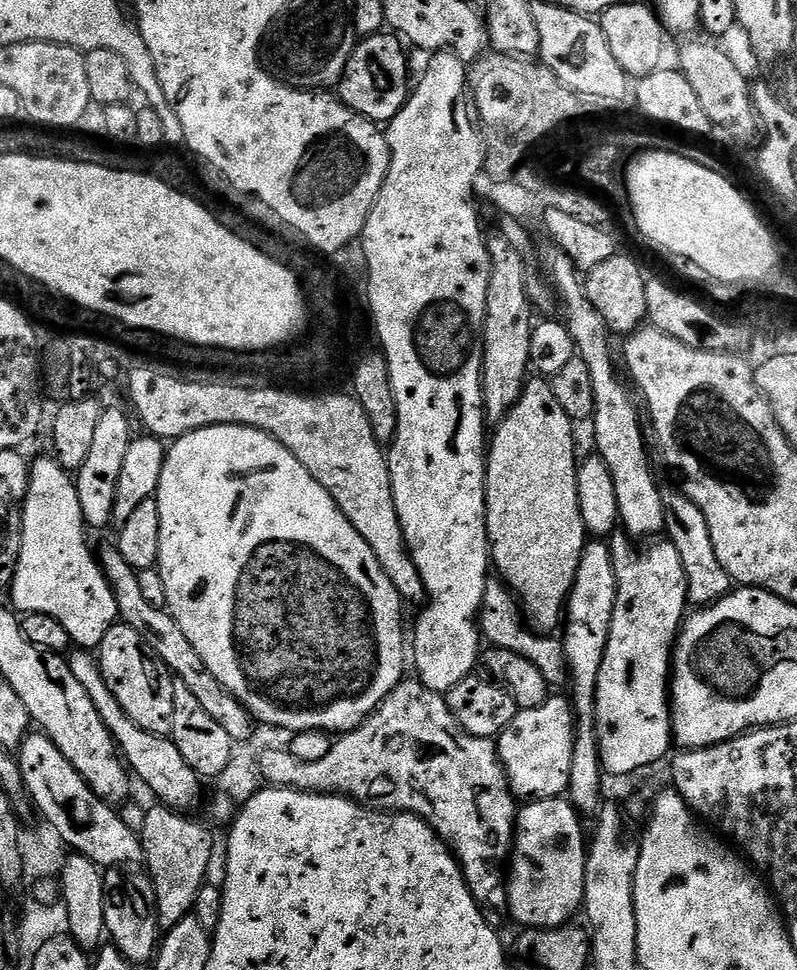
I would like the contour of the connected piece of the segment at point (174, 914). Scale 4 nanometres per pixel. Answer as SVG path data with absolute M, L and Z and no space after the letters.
M167 806L155 807L145 811L138 835L144 851L142 864L148 867L146 875L152 881L156 895L156 917L160 919L161 929L167 930L193 915L198 894L209 879L212 832L183 811Z

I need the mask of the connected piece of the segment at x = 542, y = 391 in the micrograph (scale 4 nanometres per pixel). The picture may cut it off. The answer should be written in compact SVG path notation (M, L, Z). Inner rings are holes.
M532 378L527 381L516 405L504 415L503 420L495 425L490 443L486 448L486 467L484 470L484 501L486 502L486 526L488 527L488 547L490 549L490 560L501 572L503 583L512 589L526 613L526 623L533 632L537 634L552 634L561 627L566 616L566 605L568 595L574 586L574 574L578 574L578 562L582 562L582 550L586 543L586 533L582 522L582 510L578 502L578 455L576 456L576 436L572 433L574 422L562 410L558 398L554 398L554 390L551 383L544 378Z

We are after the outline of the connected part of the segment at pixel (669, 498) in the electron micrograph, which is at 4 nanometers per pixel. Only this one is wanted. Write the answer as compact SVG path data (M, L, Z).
M665 487L660 494L664 503L666 539L672 543L674 550L678 550L678 558L682 558L682 570L686 570L689 605L697 609L706 608L733 591L734 581L730 574L726 574L726 570L722 570L718 554L714 554L714 542L710 542L710 526L702 510L698 510L698 506L694 506L694 502L690 502L690 498L686 498L686 494L679 487L671 487Z

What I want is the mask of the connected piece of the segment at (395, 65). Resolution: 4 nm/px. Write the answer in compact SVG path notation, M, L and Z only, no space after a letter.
M392 34L363 37L352 51L344 77L340 80L338 99L367 120L387 122L394 119L410 95L408 56L403 47L405 45Z

